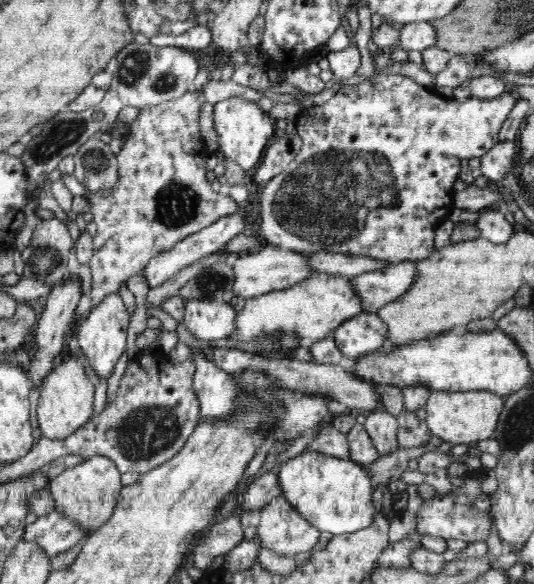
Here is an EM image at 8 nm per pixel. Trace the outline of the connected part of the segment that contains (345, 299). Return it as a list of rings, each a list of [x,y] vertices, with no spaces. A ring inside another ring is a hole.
[[[316,273],[313,277],[294,285],[292,288],[245,299],[244,309],[236,314],[236,321],[234,321],[236,329],[228,338],[236,339],[242,343],[242,341],[254,341],[260,337],[268,337],[268,335],[295,335],[299,341],[299,347],[309,348],[319,339],[332,336],[333,331],[344,321],[364,313],[362,303],[355,294],[350,279],[352,278],[346,278],[342,275]]]

